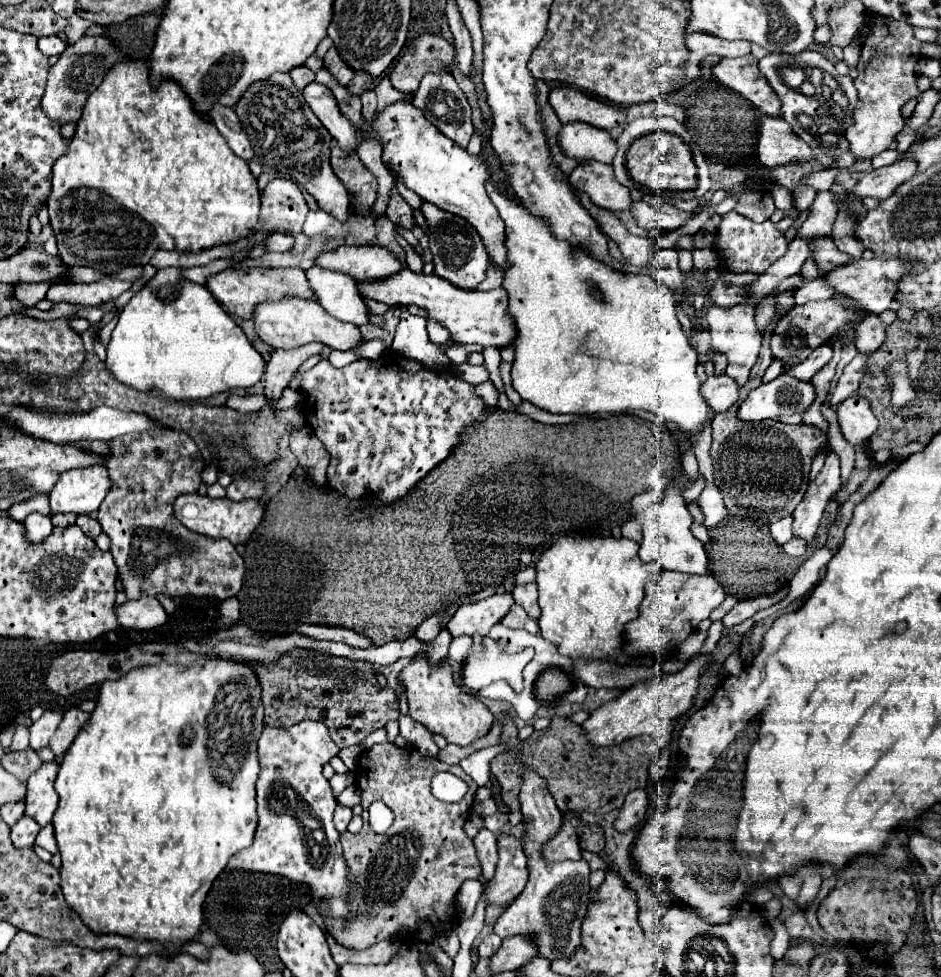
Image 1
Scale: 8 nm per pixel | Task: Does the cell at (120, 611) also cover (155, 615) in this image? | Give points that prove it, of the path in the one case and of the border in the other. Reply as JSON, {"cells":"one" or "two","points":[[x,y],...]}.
{"cells":"one","points":[[146,614]]}

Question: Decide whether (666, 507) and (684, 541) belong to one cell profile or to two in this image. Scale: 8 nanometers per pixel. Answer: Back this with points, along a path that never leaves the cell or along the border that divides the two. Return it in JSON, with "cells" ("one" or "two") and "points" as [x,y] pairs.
{"cells":"one","points":[[675,524]]}

